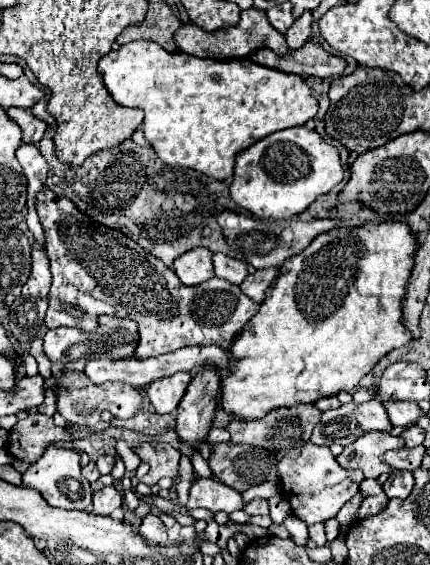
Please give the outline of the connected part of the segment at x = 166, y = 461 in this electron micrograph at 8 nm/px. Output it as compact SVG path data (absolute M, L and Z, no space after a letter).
M140 443L134 447L134 453L142 463L150 465L150 471L142 477L142 483L154 487L162 477L180 479L178 473L178 451L170 443Z

